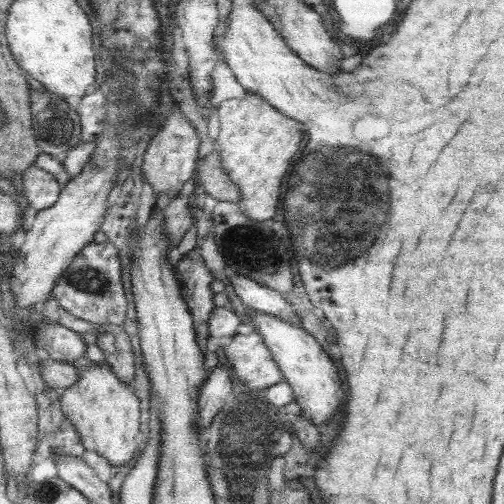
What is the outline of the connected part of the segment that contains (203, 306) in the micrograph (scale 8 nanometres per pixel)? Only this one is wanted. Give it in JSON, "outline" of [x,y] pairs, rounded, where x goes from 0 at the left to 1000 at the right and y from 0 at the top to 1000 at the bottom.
{"outline":[[[389,488],[353,506],[341,520],[341,534],[351,546],[363,593],[383,633],[395,694],[407,698],[413,677],[411,635],[425,611],[425,583],[413,573],[415,562],[425,556],[419,538],[407,530],[397,494]]]}

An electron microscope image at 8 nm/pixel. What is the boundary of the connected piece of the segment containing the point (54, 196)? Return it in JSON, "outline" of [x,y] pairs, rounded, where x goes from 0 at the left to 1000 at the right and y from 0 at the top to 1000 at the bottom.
{"outline":[[[65,325],[42,339],[42,363],[36,369],[44,373],[42,385],[60,413],[73,419],[97,413],[115,395],[123,373],[107,349]]]}

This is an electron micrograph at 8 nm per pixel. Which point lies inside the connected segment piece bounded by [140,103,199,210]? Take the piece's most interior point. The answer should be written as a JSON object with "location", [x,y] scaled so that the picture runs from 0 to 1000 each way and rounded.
{"location":[337,313]}

